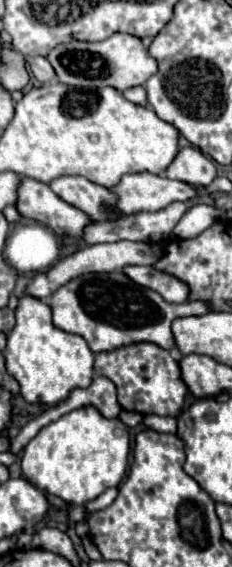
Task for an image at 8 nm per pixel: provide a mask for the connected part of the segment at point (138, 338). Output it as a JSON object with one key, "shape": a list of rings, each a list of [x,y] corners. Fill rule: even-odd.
{"shape":[[[122,272],[78,276],[60,286],[48,300],[48,306],[54,326],[82,336],[92,352],[106,352],[134,342],[154,342],[170,350],[174,348],[170,320],[174,320],[174,316],[198,316],[198,312],[210,310],[210,304],[204,300],[170,304],[158,292],[138,286]]]}

